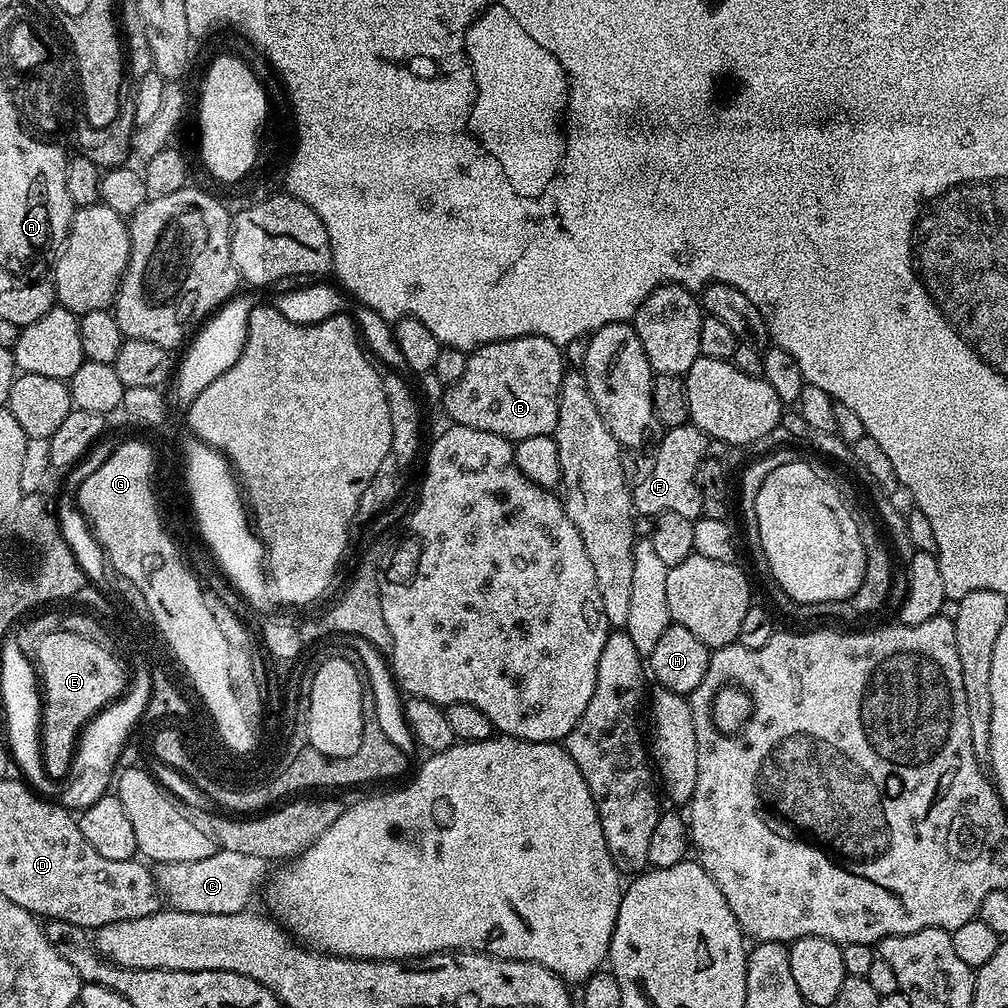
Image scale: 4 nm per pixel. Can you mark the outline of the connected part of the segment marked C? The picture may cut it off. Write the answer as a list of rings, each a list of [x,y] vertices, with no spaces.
[[[220,848],[210,858],[194,862],[156,864],[156,887],[169,909],[194,914],[234,914],[245,911],[270,872],[269,861]]]

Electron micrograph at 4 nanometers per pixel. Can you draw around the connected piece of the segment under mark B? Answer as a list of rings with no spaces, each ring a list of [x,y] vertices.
[[[519,336],[484,344],[468,356],[462,378],[447,385],[444,408],[452,424],[486,430],[513,442],[552,436],[566,371],[561,345],[541,336]]]

